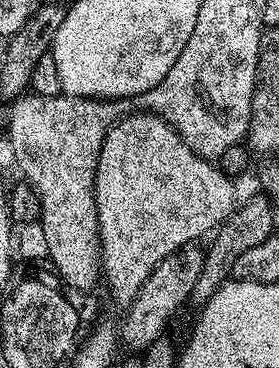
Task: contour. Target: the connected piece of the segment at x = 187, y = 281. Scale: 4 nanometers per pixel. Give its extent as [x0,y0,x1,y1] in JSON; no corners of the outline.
[120,244,204,351]

